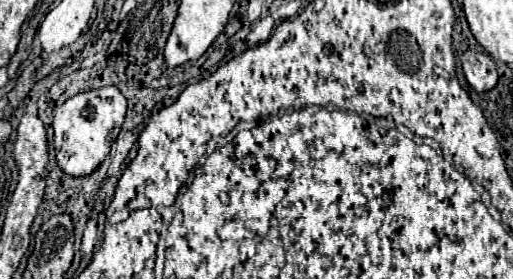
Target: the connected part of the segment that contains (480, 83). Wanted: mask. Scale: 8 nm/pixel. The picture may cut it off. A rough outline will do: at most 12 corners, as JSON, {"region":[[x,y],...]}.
{"region":[[467,50],[461,56],[473,90],[495,88],[497,70],[489,54]]}

